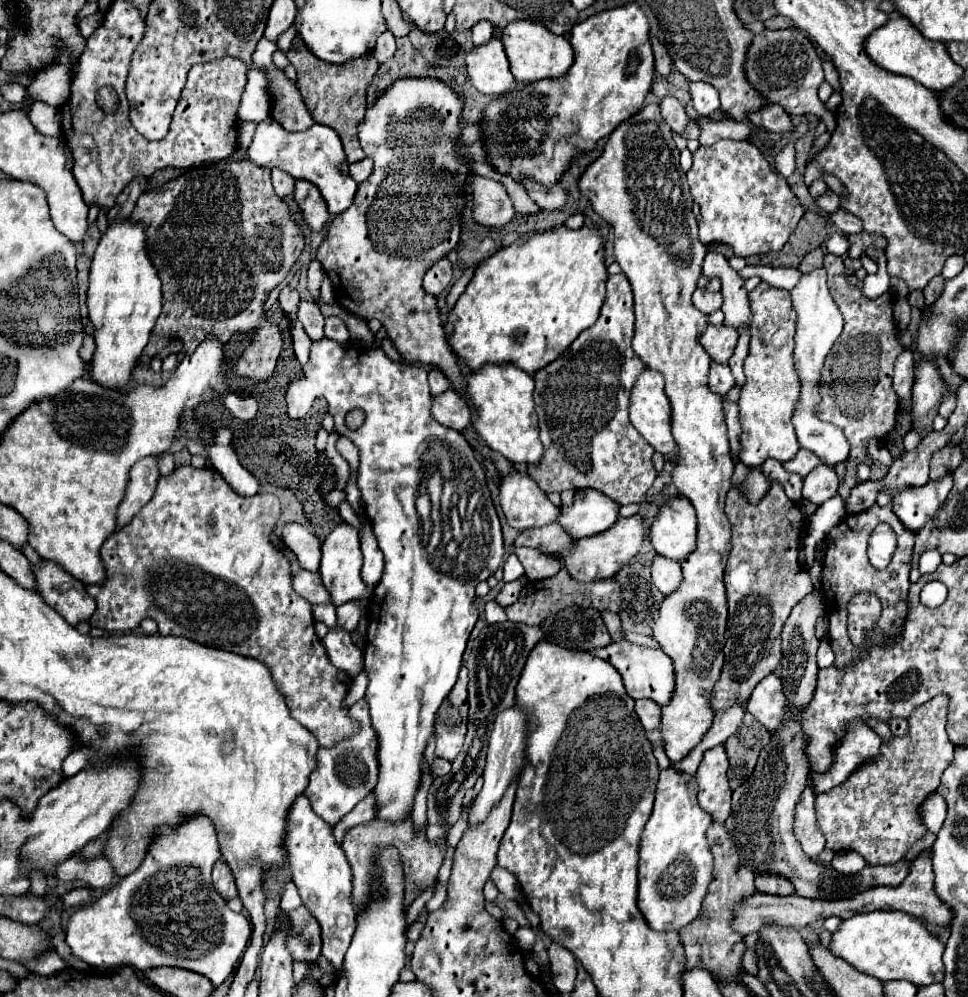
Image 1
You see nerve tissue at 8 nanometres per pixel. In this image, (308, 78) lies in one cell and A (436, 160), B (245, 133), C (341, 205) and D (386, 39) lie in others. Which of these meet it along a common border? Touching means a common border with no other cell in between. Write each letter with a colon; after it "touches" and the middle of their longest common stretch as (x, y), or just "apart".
A: touches (357, 132)
B: apart
C: touches (338, 137)
D: touches (375, 59)

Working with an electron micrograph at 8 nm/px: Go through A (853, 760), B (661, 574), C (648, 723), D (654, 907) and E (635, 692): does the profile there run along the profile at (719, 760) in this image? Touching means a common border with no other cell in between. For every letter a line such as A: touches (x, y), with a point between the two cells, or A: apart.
A: apart
B: apart
C: apart
D: touches (698, 802)
E: apart

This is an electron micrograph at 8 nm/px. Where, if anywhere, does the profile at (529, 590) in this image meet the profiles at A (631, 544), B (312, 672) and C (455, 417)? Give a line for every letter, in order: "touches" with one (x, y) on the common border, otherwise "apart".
A: touches (580, 580)
B: apart
C: apart

